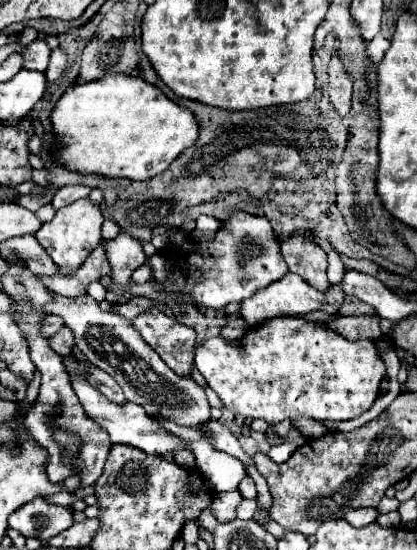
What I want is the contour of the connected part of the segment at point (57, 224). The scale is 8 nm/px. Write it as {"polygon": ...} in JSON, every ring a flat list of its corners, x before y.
{"polygon":[[89,197,79,199,67,207,61,207,55,217,51,221,47,221,37,233,35,237,39,239,39,243,47,249,47,253,51,255,51,259,59,265,61,273,67,275,71,271,75,271,85,257,101,243,101,225,103,225,105,217,103,211,97,203,93,203]]}

